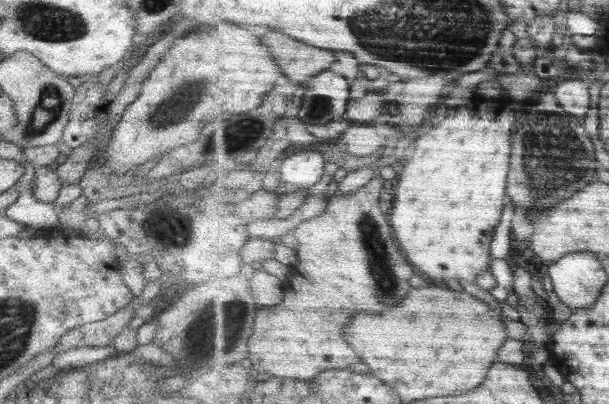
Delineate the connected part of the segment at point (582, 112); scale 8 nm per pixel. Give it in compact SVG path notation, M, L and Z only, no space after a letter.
M570 79L564 81L558 89L556 89L557 98L560 103L564 103L564 109L568 113L578 115L583 124L590 113L592 107L592 95L590 95L590 85L582 79Z

